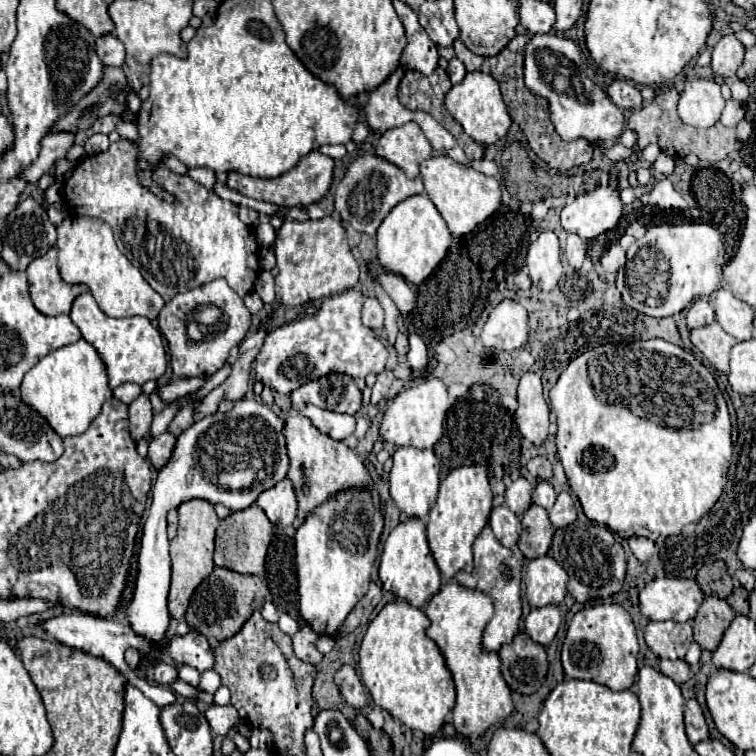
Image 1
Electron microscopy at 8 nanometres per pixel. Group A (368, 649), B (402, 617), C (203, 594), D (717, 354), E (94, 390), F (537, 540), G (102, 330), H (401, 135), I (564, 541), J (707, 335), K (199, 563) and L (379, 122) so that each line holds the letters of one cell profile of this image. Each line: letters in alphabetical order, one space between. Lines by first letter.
A B
C
D J
E
F
G
H
I
K
L

